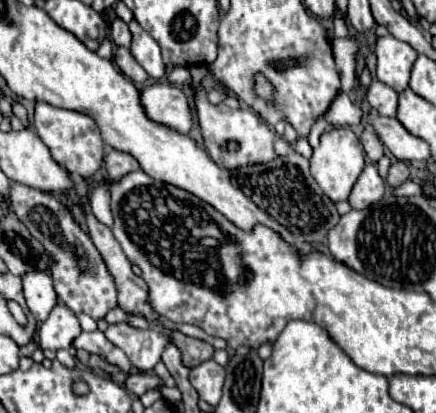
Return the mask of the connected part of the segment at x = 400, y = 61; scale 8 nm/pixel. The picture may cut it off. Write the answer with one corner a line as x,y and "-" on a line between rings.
385,35
377,39
375,55
377,55
377,71
375,71
377,79
387,83
397,93
407,89
409,73
417,59
417,51
409,43
399,41
393,35

